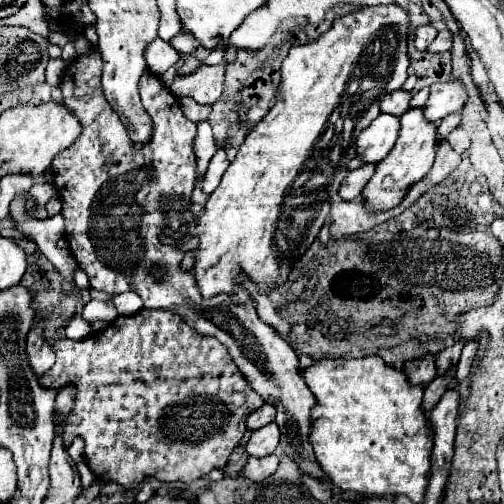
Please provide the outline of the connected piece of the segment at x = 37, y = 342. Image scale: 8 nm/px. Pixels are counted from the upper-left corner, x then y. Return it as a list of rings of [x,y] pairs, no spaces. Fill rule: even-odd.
[[[41,325],[33,331],[29,331],[25,353],[27,353],[27,359],[29,359],[29,365],[31,365],[33,373],[37,377],[41,377],[55,363],[55,353],[51,351],[51,345],[47,343]]]

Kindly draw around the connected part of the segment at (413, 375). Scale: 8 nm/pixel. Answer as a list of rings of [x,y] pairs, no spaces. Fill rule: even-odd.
[[[425,357],[421,361],[403,363],[403,373],[411,385],[429,385],[435,379],[435,361],[433,357]]]

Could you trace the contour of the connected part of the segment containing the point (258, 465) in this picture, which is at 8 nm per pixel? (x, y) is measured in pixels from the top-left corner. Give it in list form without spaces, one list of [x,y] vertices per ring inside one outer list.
[[[267,455],[267,459],[247,459],[247,465],[243,467],[243,477],[247,477],[253,483],[261,483],[271,473],[275,473],[279,465],[277,455]]]

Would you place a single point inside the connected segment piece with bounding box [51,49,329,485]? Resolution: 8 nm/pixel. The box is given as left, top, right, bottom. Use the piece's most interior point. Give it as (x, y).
(116, 226)

